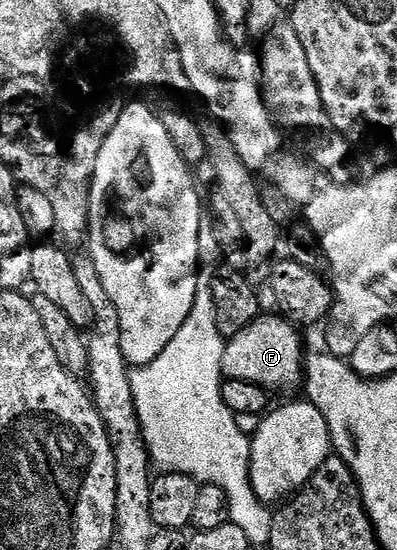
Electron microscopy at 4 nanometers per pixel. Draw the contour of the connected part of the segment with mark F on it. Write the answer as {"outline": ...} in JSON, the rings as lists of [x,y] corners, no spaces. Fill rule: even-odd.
{"outline":[[[262,314],[239,334],[228,337],[221,359],[221,375],[225,380],[255,382],[270,393],[293,392],[302,387],[305,378],[307,351],[301,345],[298,325],[290,324],[280,314]]]}

